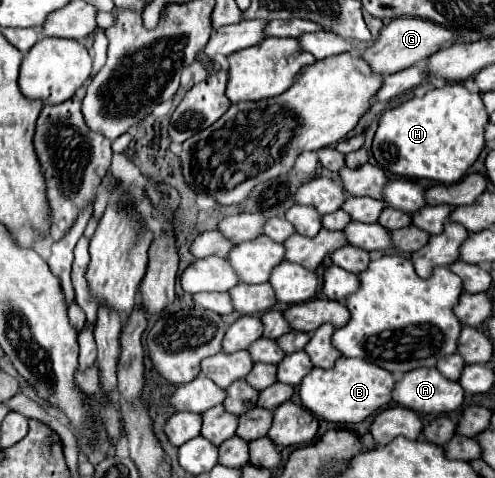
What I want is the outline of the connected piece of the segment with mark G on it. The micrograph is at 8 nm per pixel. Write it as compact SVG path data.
M400 17L400 19L394 19L390 25L386 25L380 31L378 39L368 49L364 49L362 57L372 67L374 73L392 75L392 73L398 73L398 71L402 71L406 67L412 67L412 65L424 61L440 45L452 43L454 37L456 37L454 31L448 31L448 29L444 29L440 25L434 25L434 23L428 23L424 19L408 19L408 17L402 19Z

